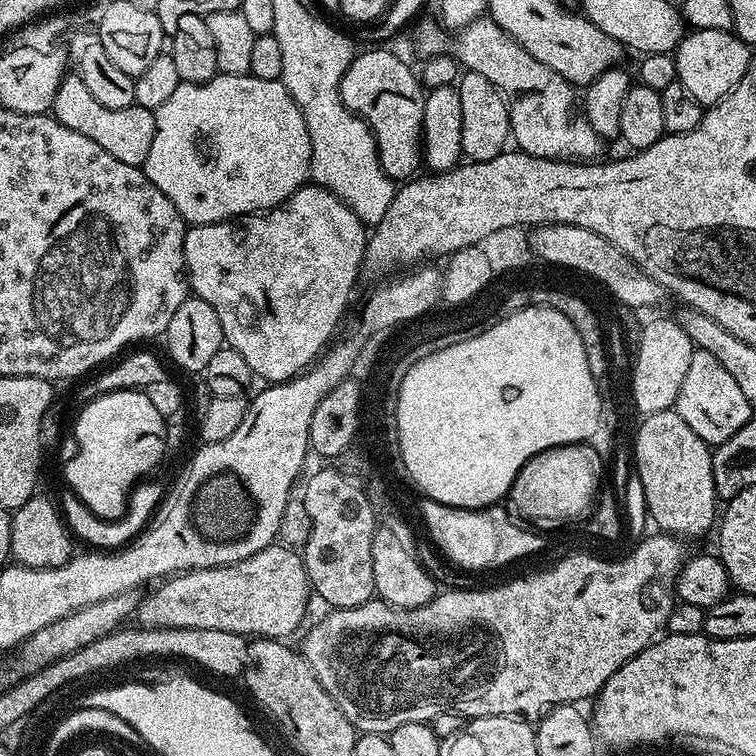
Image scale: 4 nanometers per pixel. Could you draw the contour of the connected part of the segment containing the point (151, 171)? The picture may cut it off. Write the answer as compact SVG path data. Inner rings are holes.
M218 74L213 80L206 81L205 84L185 84L182 82L178 86L178 90L174 90L174 94L170 94L170 98L166 98L166 102L162 102L162 106L155 109L155 114L154 143L150 146L150 154L146 154L146 162L142 167L150 178L150 182L154 182L154 186L158 186L158 190L162 190L162 194L166 194L166 198L170 198L170 202L174 202L174 206L180 217L184 219L185 225L216 224L219 220L224 220L226 212L236 218L236 208L240 208L240 217L267 212L269 208L276 207L286 198L290 198L290 194L294 194L299 188L303 188L309 179L312 171L312 147L310 146L310 134L306 130L306 118L302 118L302 110L294 102L291 94L287 92L287 88L281 79L267 81L251 74L243 76ZM222 164L240 164L240 198L238 198L238 206L236 206L236 198L234 198L234 210L226 210L226 208L230 208L228 206L230 198L226 196L224 186L222 188L214 186L212 176L216 176L214 172L218 172L218 176L220 176L220 168L224 168Z

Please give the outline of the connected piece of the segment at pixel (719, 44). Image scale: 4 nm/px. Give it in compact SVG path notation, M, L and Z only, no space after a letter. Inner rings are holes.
M692 30L674 49L676 58L676 78L678 83L686 86L686 90L698 103L711 106L726 98L742 82L742 74L754 59L753 49L729 30Z

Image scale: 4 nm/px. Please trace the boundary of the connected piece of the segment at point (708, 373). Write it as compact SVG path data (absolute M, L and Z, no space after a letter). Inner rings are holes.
M696 348L692 353L674 410L682 422L686 422L686 426L690 426L690 430L694 430L694 434L698 434L698 438L710 446L726 442L738 434L738 430L742 430L742 426L746 426L754 416L754 409L750 402L746 402L746 394L742 394L738 382L734 382L732 375L724 369L722 362L718 362L718 358L714 358L714 354L701 348Z

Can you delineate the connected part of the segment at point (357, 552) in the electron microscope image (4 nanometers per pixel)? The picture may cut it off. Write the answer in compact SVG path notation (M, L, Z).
M326 466L314 473L304 488L304 512L308 515L308 541L302 547L302 559L311 591L332 608L349 610L367 605L376 596L370 578L374 574L372 535L378 521L361 485Z

